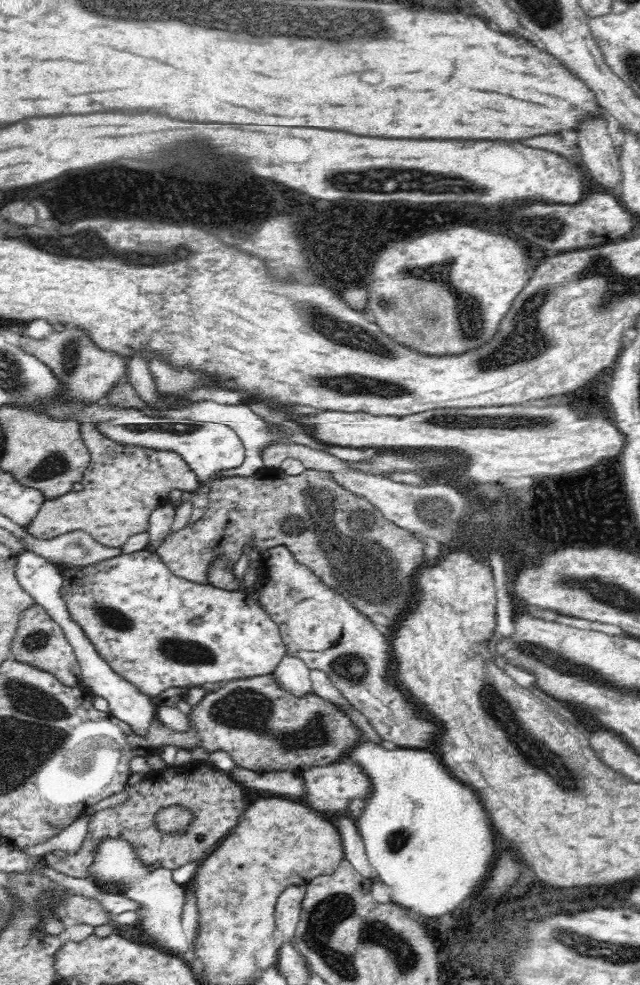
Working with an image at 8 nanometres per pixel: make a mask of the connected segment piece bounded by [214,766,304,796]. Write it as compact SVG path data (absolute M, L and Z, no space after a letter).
M234 766L232 770L214 768L214 772L232 776L242 788L254 788L258 792L272 792L276 796L304 796L302 774L294 774L290 770L256 772L256 770L248 770L242 766Z

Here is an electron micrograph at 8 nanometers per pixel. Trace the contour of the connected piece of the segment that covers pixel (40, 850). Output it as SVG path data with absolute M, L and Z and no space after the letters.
M122 788L122 790L116 792L116 794L110 794L110 796L102 798L100 802L96 802L94 806L90 806L84 816L80 816L76 822L72 822L70 826L66 826L58 836L54 836L54 838L48 840L48 842L42 842L42 844L26 846L24 852L26 852L30 858L36 858L36 856L38 856L38 858L44 858L44 854L46 854L48 850L66 850L66 852L74 854L74 852L80 848L80 844L84 842L84 836L86 836L86 832L88 832L88 818L90 818L94 812L106 810L106 808L112 808L112 806L118 806L118 804L126 802L128 798L130 798L130 794L128 794L126 788Z

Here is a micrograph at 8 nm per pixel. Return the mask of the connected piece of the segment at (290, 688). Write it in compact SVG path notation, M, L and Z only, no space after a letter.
M284 656L274 674L274 682L280 690L296 696L296 698L304 698L308 694L316 694L312 688L312 680L310 680L310 668L306 666L306 662L302 662L300 658L292 658L292 656Z

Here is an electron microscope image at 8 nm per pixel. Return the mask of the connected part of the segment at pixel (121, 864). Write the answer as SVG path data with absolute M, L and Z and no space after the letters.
M104 836L96 842L92 864L86 868L86 878L92 878L98 886L116 886L124 896L136 902L142 926L142 940L148 946L162 950L164 954L184 956L188 952L188 938L182 930L182 908L186 904L184 890L174 882L172 870L154 868L152 864L144 864L136 854L136 846L126 838Z

